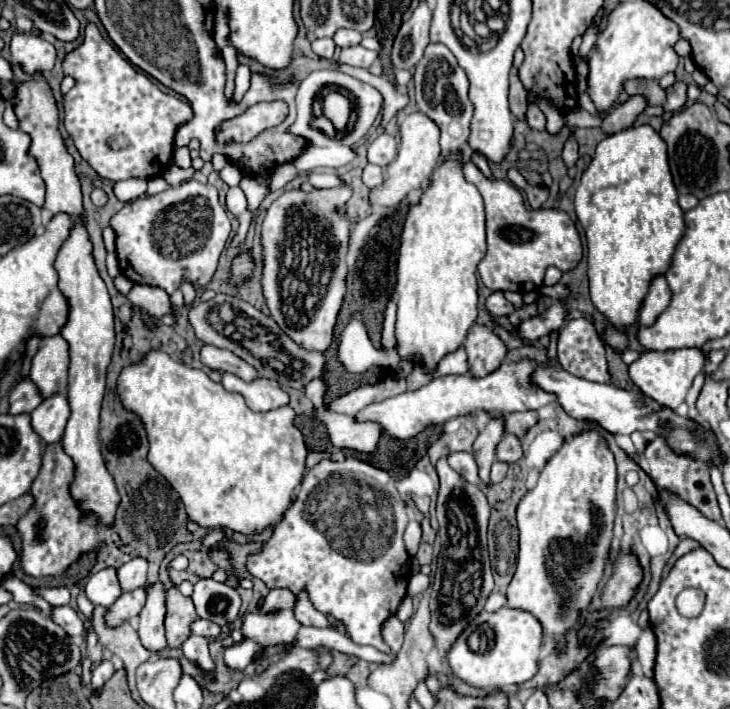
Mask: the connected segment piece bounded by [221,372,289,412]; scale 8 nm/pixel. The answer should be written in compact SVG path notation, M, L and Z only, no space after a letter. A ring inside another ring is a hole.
M223 372L221 376L223 376L221 378L223 388L227 392L241 394L251 410L265 412L271 408L287 406L287 402L289 402L289 396L275 382L271 382L267 378L255 378L251 382L245 382L239 376L229 374L229 372Z

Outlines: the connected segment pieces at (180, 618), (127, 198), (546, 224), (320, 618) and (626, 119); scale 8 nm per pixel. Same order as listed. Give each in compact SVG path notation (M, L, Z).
M171 586L165 592L165 606L167 606L167 614L165 614L167 642L169 648L179 648L191 634L189 630L191 620L197 620L199 616L195 614L195 606L191 598L183 596L177 586Z
M129 178L129 180L117 182L113 190L115 190L115 196L121 202L131 202L133 198L139 198L139 196L143 196L147 192L147 180L143 180L143 178Z
M473 162L463 164L463 176L477 186L485 202L487 216L487 254L479 262L481 282L489 290L513 290L531 292L539 290L547 266L555 266L561 272L571 270L583 256L583 246L573 220L561 210L527 210L523 196L517 188L511 188L507 180L487 180Z
M301 590L301 592L297 594L295 618L297 618L303 626L321 626L321 628L329 626L327 616L325 616L323 612L319 612L319 610L311 604L311 600L309 600L309 596L307 596L305 590Z
M631 96L625 104L613 108L605 118L603 118L603 132L621 132L629 128L635 118L645 110L647 104L643 104L643 96Z

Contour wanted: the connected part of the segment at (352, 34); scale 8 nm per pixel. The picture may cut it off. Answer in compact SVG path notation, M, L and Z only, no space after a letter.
M339 28L339 30L335 32L333 40L335 40L335 44L337 44L339 48L355 46L355 44L361 42L361 32L357 32L357 30L347 30L347 28Z

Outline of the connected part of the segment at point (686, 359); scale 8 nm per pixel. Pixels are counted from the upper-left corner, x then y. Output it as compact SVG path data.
M681 348L681 350L669 350L669 352L643 352L641 358L629 366L629 376L633 384L647 398L653 398L665 408L677 410L679 404L685 402L685 396L693 384L693 378L699 372L703 372L703 366L705 366L705 356L699 348Z

